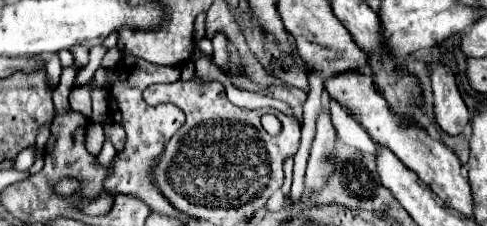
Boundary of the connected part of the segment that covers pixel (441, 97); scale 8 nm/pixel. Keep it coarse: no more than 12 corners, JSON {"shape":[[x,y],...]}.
{"shape":[[430,65],[436,123],[458,135],[470,121],[456,75]]}

